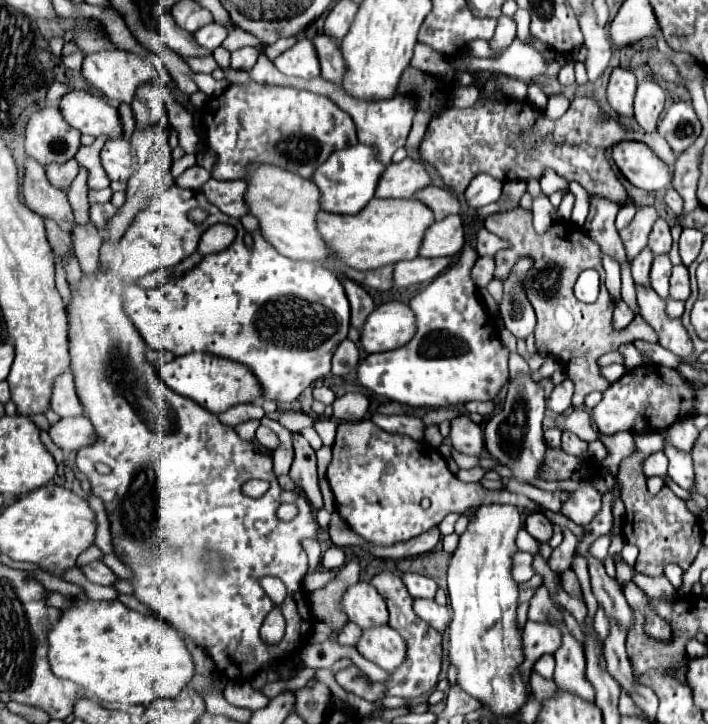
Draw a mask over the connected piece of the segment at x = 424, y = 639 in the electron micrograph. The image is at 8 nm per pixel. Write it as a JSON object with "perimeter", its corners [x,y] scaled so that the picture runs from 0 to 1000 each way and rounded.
{"perimeter":[[[537,790],[531,793],[523,807],[540,820],[545,837],[548,837],[548,845],[551,845],[551,862],[554,867],[573,884],[576,890],[576,906],[573,906],[573,914],[554,928],[554,936],[542,945],[537,942],[525,942],[520,945],[511,934],[508,934],[508,925],[506,923],[489,923],[483,928],[475,931],[475,942],[489,953],[489,956],[497,956],[520,970],[534,970],[540,967],[542,961],[565,961],[565,964],[590,964],[596,959],[605,959],[616,950],[616,942],[619,942],[619,931],[621,931],[621,917],[624,917],[624,876],[619,870],[613,870],[610,865],[605,865],[602,859],[596,859],[596,854],[590,854],[590,848],[585,845],[582,840],[582,829],[579,829],[579,820],[568,804],[565,796],[559,796],[556,790]]]}

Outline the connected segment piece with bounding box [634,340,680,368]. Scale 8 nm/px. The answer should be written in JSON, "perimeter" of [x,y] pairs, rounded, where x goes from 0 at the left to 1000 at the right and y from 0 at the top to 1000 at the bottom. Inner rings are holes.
{"perimeter":[[[898,470],[895,478],[932,506],[944,506],[944,508],[958,508],[960,506],[960,497],[952,489],[946,489],[941,481],[935,481],[932,475],[918,475],[918,472],[910,472],[910,470]]]}

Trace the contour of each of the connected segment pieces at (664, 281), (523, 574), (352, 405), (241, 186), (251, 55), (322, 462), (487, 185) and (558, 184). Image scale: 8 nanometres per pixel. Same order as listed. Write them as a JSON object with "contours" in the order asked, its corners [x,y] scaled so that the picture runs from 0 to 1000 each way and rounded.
{"contours":[[[[929,351],[929,354],[924,354],[921,370],[918,370],[918,392],[921,392],[921,398],[924,398],[929,406],[935,406],[935,412],[946,412],[946,409],[944,409],[946,373],[949,373],[949,365],[946,365],[944,351]]],[[[732,760],[723,768],[723,796],[726,796],[726,804],[732,804],[732,807],[746,804],[754,796],[754,787],[751,787],[751,765],[749,762]]],[[[492,541],[483,550],[475,550],[469,558],[469,575],[475,580],[492,580],[492,583],[508,583],[520,569],[520,552],[517,547],[506,541]]],[[[297,246],[282,265],[294,273],[297,282],[308,285],[316,296],[328,298],[328,301],[342,301],[345,296],[350,296],[350,285],[345,282],[345,265],[347,265],[347,254],[342,249],[305,249]]],[[[339,66],[339,69],[328,72],[325,91],[333,97],[353,97],[362,88],[364,77],[367,77],[364,66]]],[[[455,616],[452,624],[446,624],[446,630],[449,630],[449,655],[458,657],[460,655],[458,649],[466,641],[466,633],[469,633],[469,616]]],[[[678,240],[664,251],[664,257],[655,265],[655,273],[667,290],[675,290],[692,279],[701,279],[709,268],[709,254],[701,251],[701,246],[692,246],[689,240]]],[[[771,235],[768,243],[763,246],[763,257],[768,262],[768,268],[782,268],[782,265],[791,265],[797,262],[802,268],[802,251],[797,246],[791,246],[782,235]]]]}

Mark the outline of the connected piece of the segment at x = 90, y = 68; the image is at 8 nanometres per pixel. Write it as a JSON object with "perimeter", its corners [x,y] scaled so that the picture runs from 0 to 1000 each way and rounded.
{"perimeter":[[[141,69],[141,72],[130,72],[119,77],[116,86],[116,105],[133,119],[138,122],[150,135],[161,133],[169,141],[184,144],[189,135],[189,124],[195,116],[218,110],[220,108],[220,97],[212,94],[212,88],[206,88],[195,75],[181,72],[181,69]]]}

